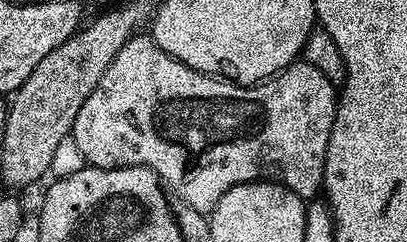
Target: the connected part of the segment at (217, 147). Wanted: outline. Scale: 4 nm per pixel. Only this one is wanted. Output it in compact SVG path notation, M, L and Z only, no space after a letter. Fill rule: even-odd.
M136 34L121 46L93 94L85 98L85 106L77 110L73 135L90 167L152 168L182 203L209 214L221 202L225 190L251 180L283 184L304 202L318 197L336 103L337 85L317 66L296 62L262 84L244 86L193 70L165 54L150 35Z

